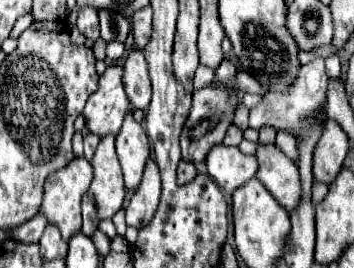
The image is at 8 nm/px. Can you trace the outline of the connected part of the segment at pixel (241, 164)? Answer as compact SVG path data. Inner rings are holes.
M216 145L206 157L206 169L212 181L224 191L234 193L240 185L252 179L258 171L258 161L254 155L244 155L238 147Z

